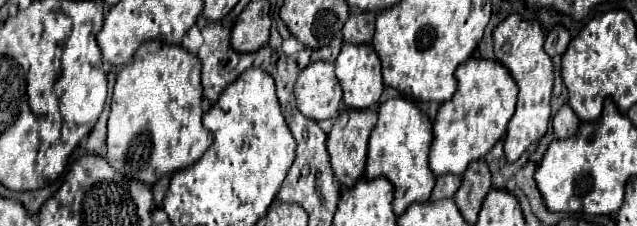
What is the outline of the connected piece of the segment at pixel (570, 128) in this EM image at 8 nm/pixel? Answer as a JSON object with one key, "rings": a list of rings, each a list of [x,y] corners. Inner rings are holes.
{"rings":[[[564,104],[564,106],[558,110],[558,114],[554,116],[552,126],[554,126],[554,136],[556,136],[556,138],[570,138],[572,134],[576,134],[576,130],[578,130],[578,126],[580,126],[580,120],[578,120],[578,116],[574,114],[574,110],[572,110],[568,104]]]}

